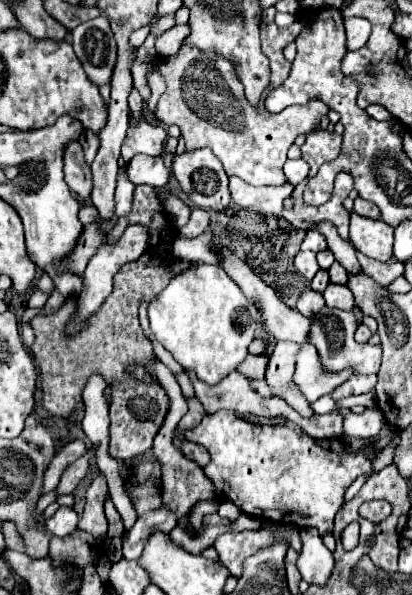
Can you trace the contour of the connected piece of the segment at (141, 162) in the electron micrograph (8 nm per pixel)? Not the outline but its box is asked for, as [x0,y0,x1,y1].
[126,154,170,188]

